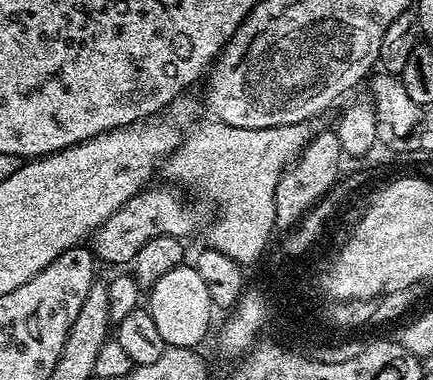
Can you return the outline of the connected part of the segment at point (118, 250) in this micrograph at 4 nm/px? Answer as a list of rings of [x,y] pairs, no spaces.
[[[146,187],[141,192],[136,193],[131,199],[127,199],[127,203],[123,203],[123,207],[119,207],[119,211],[115,211],[115,215],[111,215],[111,219],[107,219],[93,232],[91,236],[91,248],[94,258],[98,262],[106,261],[109,265],[121,265],[117,267],[125,267],[132,263],[135,255],[139,255],[139,251],[145,244],[151,243],[151,239],[159,239],[160,237],[188,238],[188,233],[196,227],[197,221],[193,218],[192,211],[185,206],[184,199],[177,194],[180,192],[173,187],[165,187],[169,189],[153,188]]]

